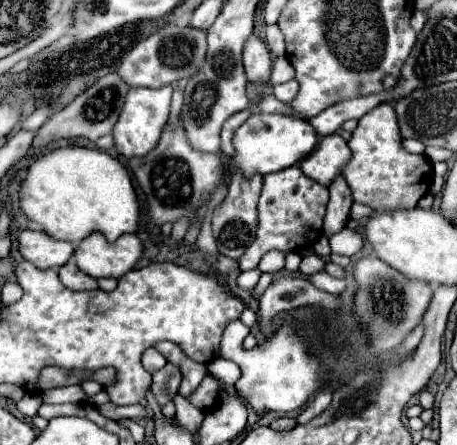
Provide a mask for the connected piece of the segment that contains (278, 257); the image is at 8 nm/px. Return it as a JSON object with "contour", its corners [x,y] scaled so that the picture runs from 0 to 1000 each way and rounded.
{"contour":[[[589,564],[567,591],[567,607],[582,613],[602,613],[621,604],[624,573],[613,564]]]}

